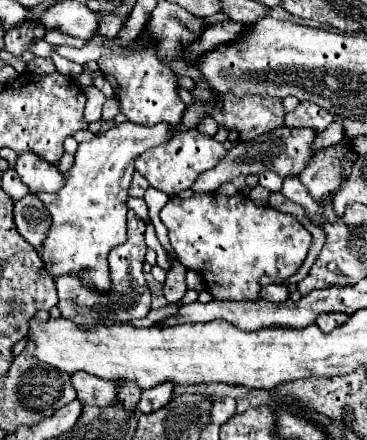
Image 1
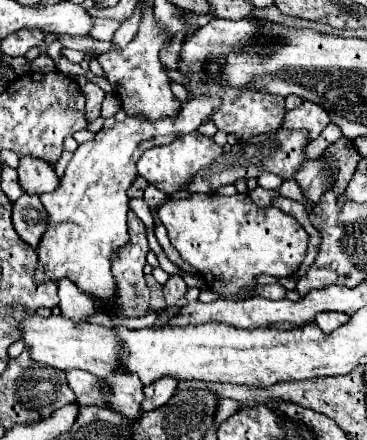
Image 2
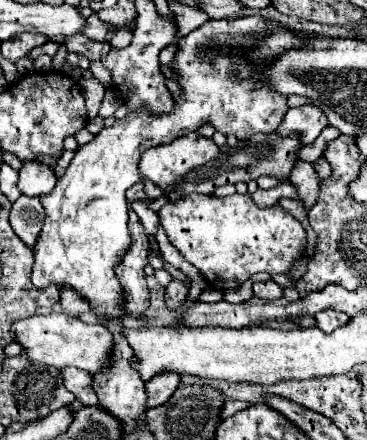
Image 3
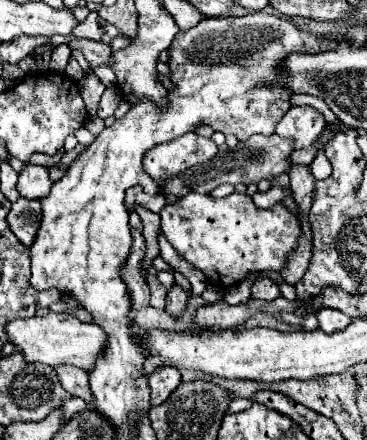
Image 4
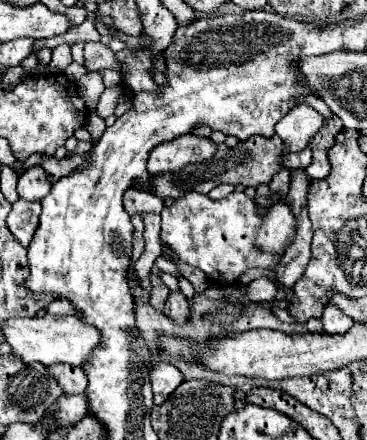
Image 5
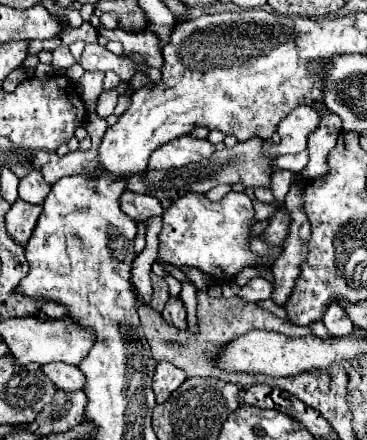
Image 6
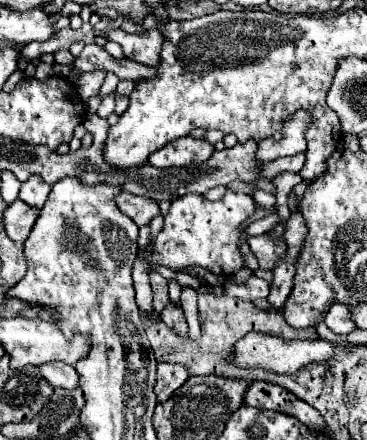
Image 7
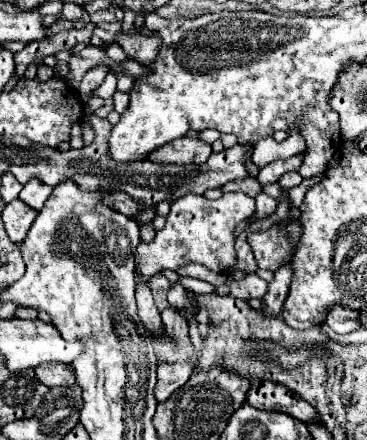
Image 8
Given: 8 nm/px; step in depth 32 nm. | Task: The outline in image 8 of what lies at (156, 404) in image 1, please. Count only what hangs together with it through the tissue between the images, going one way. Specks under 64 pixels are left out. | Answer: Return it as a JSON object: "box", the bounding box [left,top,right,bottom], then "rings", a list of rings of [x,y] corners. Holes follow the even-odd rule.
{"box":[154,362,192,402],"rings":[[[192,362],[178,364],[158,364],[158,382],[154,388],[154,396],[158,402],[164,402],[174,390],[178,390],[192,376]]]}

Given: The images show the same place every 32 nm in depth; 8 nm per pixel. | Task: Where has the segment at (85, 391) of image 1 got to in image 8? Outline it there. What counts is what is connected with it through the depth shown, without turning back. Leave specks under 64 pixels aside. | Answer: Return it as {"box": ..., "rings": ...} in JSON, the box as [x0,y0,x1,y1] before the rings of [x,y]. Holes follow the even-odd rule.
{"box":[36,362,76,388],"rings":[[[48,362],[48,364],[40,364],[36,368],[36,376],[42,384],[54,388],[54,386],[74,386],[76,384],[76,372],[72,372],[72,366],[66,364],[56,364],[56,362]]]}

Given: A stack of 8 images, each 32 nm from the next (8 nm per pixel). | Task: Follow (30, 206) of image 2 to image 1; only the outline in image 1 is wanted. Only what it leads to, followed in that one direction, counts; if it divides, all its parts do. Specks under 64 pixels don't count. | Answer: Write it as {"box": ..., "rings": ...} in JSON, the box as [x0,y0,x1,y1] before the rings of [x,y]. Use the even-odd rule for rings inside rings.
{"box":[14,194,50,250],"rings":[[[28,194],[16,202],[14,222],[22,238],[30,242],[36,250],[40,250],[40,244],[44,244],[44,236],[48,236],[50,216],[46,206],[34,194]]]}

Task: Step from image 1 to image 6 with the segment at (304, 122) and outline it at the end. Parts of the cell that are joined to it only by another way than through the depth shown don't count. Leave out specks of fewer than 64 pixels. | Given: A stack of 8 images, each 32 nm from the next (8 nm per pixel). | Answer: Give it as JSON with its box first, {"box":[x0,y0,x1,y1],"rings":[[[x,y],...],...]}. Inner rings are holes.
{"box":[264,106,320,156],"rings":[[[300,106],[294,108],[280,124],[278,124],[278,134],[282,142],[276,144],[266,144],[264,152],[270,156],[282,156],[282,154],[298,154],[306,150],[306,142],[310,132],[314,132],[320,124],[320,116],[312,106]]]}

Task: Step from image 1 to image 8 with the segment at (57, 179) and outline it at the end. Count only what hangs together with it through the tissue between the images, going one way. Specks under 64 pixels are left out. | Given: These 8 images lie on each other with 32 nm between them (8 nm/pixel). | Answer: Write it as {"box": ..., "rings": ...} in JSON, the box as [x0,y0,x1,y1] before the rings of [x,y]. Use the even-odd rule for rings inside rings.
{"box":[20,180,52,210],"rings":[[[30,180],[28,184],[22,186],[20,200],[26,202],[26,204],[28,204],[30,208],[34,208],[34,210],[42,210],[42,206],[46,204],[50,192],[52,192],[52,186],[40,184],[40,180]]]}

